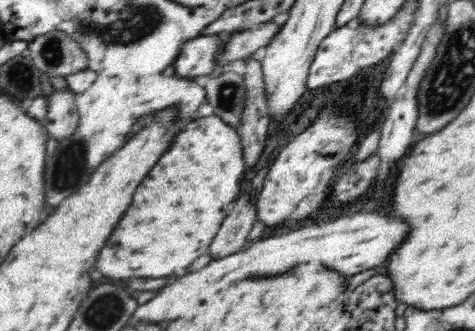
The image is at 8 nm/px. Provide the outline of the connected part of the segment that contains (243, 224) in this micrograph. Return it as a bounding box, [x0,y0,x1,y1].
[210,192,257,258]

